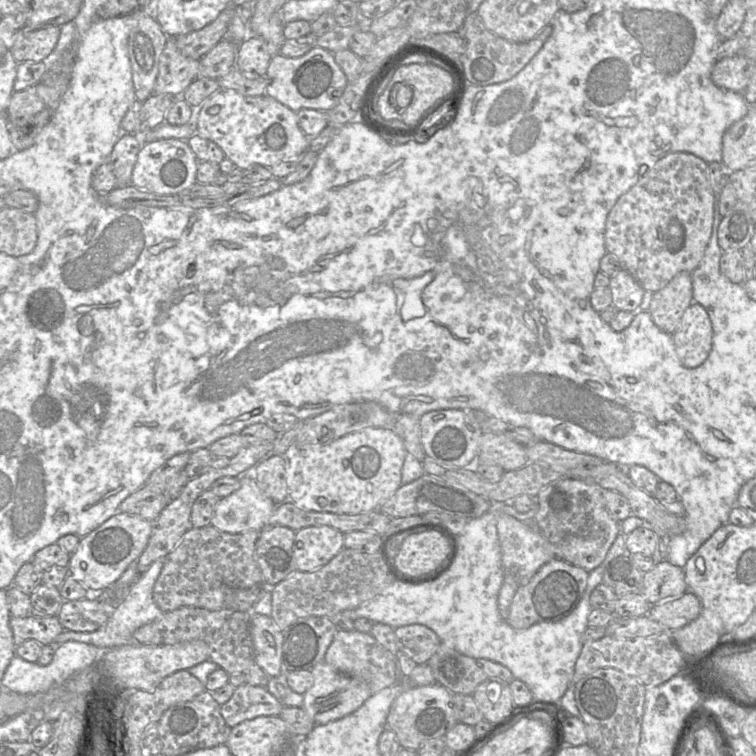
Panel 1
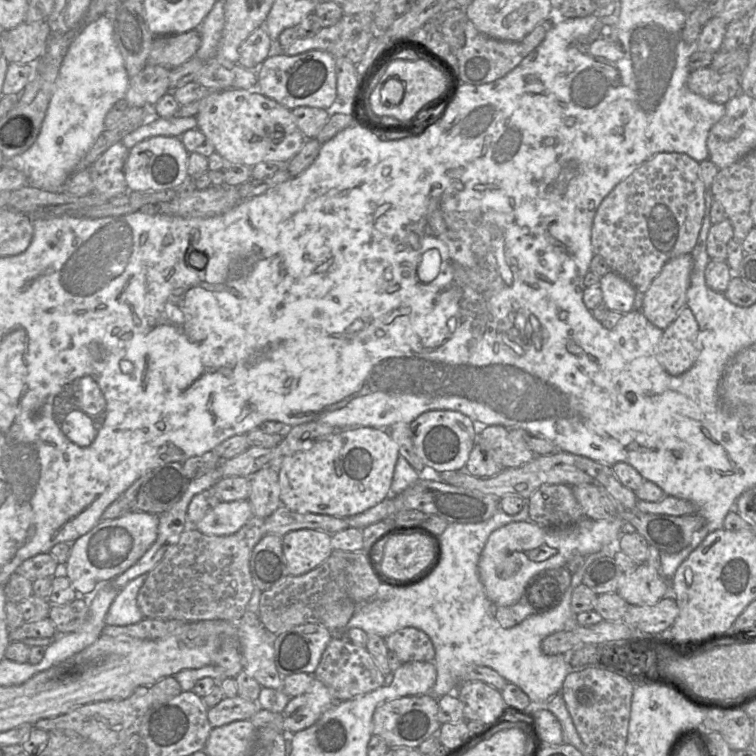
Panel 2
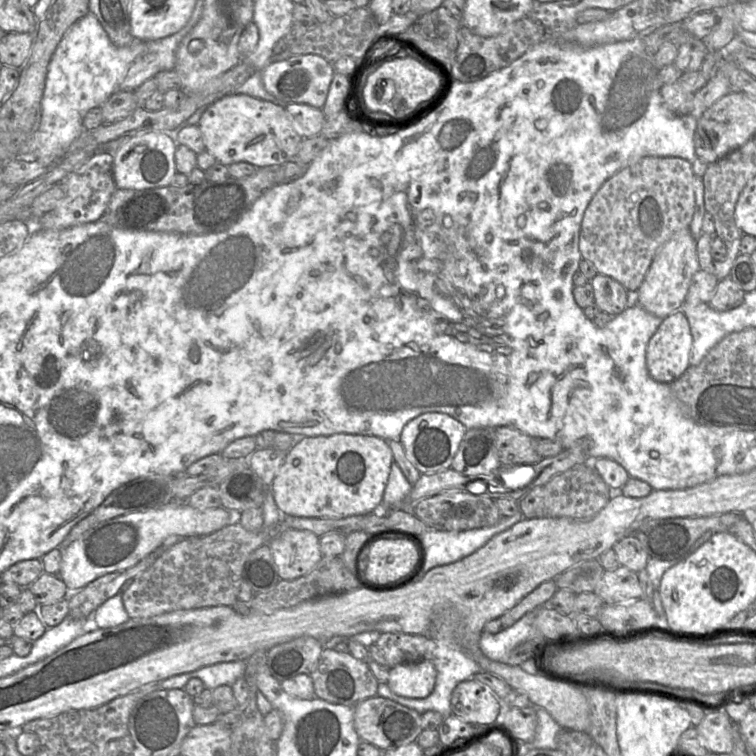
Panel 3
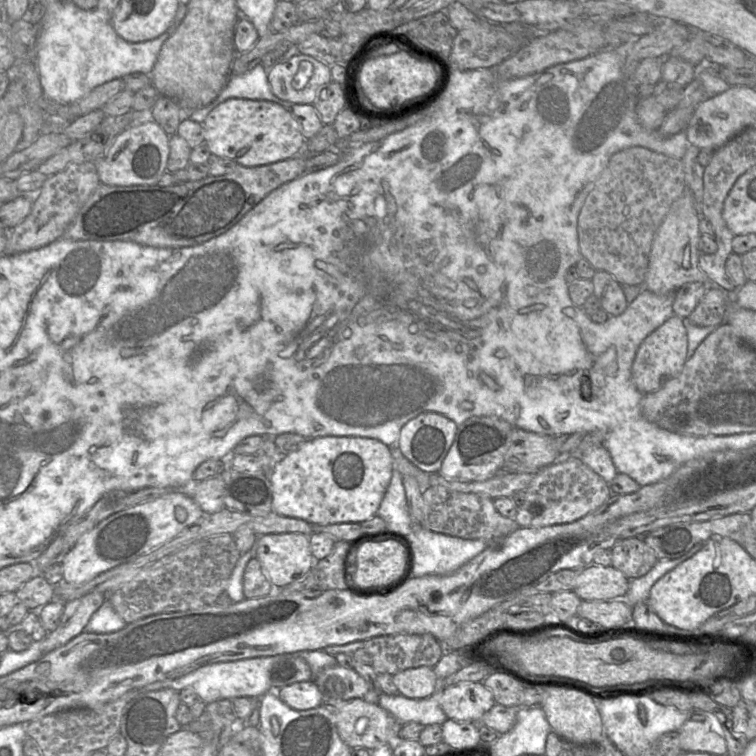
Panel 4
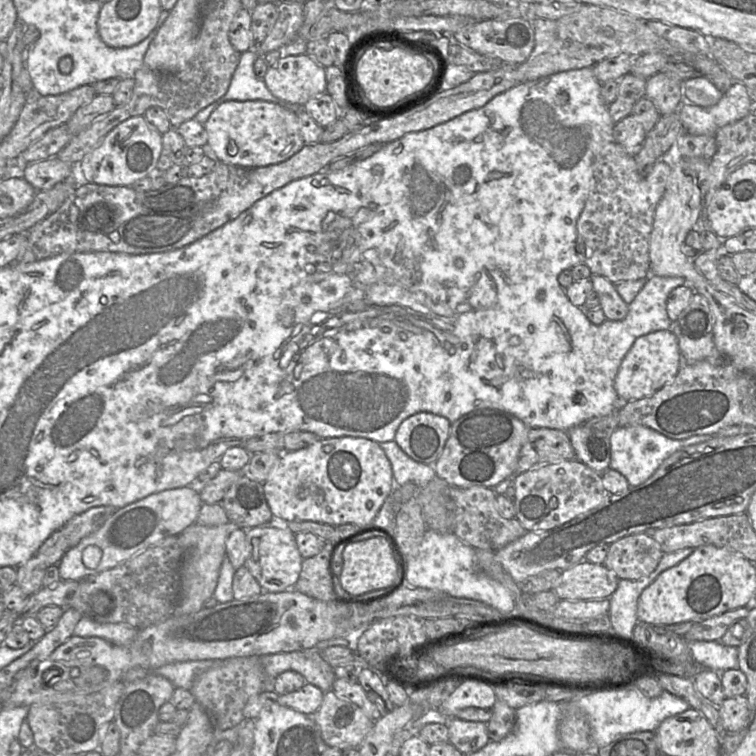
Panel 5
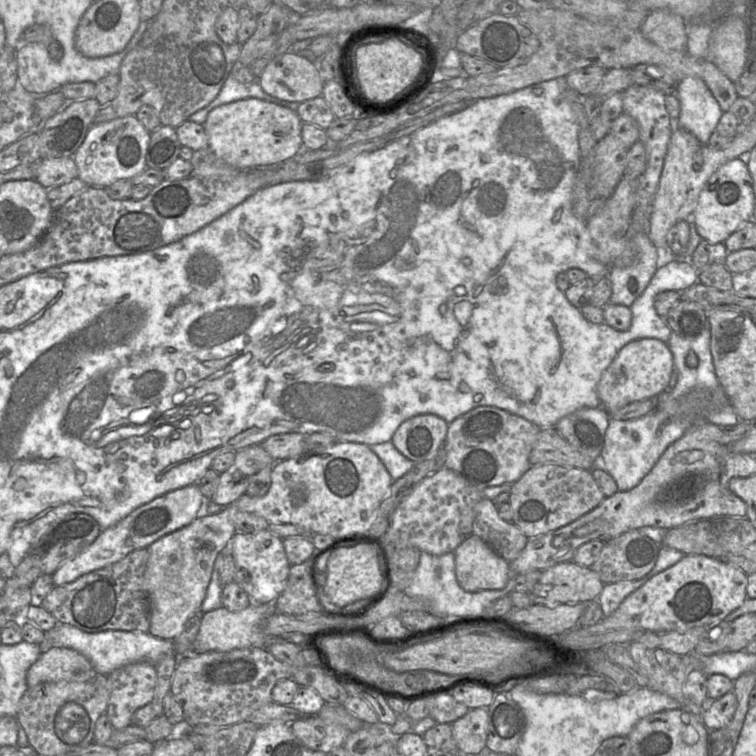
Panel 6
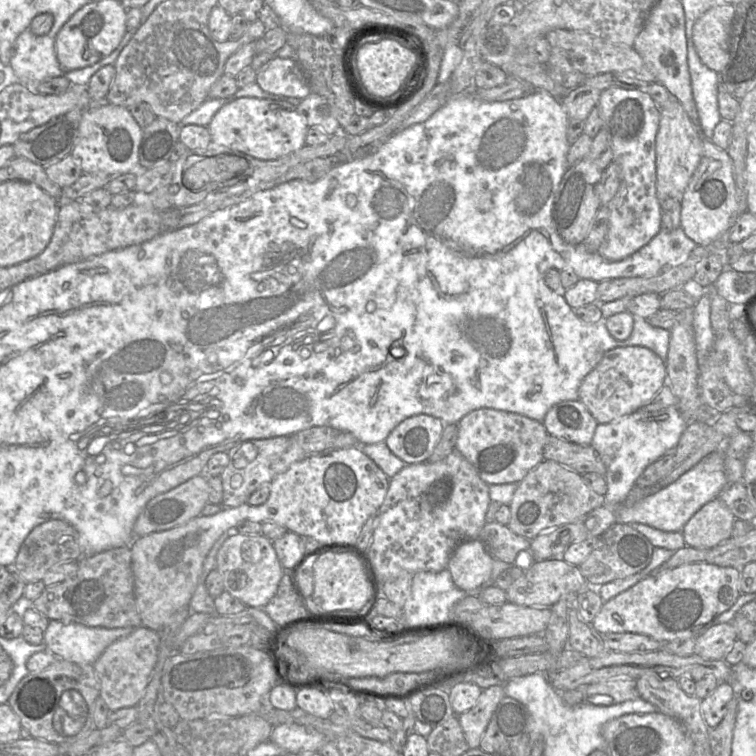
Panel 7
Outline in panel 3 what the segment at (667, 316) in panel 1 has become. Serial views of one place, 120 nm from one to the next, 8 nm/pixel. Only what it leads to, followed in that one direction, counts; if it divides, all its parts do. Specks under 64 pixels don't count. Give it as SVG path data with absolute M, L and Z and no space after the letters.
M687 229L675 234L658 250L638 289L638 304L644 310L664 319L682 308L692 279L700 270L696 247L696 239Z

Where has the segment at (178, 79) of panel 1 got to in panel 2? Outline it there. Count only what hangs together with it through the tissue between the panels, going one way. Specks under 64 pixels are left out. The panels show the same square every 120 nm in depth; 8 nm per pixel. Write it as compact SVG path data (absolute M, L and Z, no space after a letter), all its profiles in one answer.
M147 65L138 75L130 78L124 100L131 107L154 106L170 92L171 70L158 65Z

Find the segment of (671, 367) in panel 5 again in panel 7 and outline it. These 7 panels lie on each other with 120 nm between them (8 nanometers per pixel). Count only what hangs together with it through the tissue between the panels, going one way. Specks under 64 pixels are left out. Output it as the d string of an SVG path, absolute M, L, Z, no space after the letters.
M643 346L617 347L607 351L583 379L579 390L582 401L600 423L631 414L643 406L667 384L666 362Z

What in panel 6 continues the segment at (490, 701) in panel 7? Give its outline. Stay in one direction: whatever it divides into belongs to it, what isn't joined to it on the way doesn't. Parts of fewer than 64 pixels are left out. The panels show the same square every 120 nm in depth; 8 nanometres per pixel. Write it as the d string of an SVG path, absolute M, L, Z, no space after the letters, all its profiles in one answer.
M488 708L470 709L451 724L453 739L459 755L479 755L488 751L486 741L489 729Z

